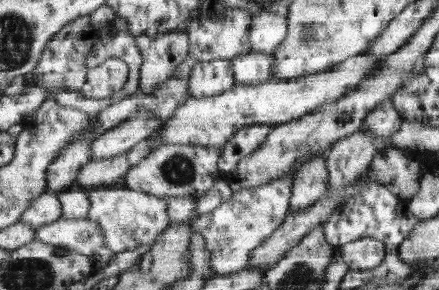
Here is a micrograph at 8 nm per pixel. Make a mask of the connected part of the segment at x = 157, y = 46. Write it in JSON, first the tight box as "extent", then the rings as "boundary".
{"extent":[137,27,190,92],"boundary":[[[186,27],[155,38],[148,35],[137,37],[137,44],[144,59],[139,92],[159,91],[161,85],[173,76],[178,65],[182,65],[188,59],[190,56],[190,38],[189,33],[184,28]]]}

